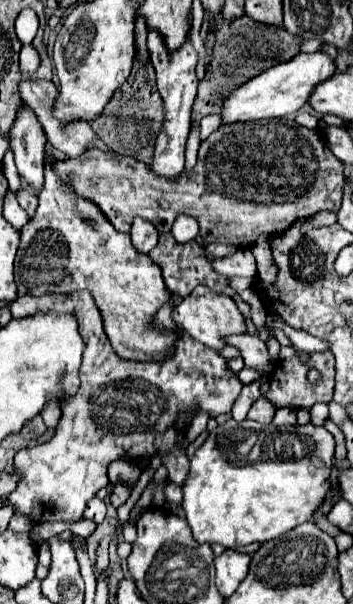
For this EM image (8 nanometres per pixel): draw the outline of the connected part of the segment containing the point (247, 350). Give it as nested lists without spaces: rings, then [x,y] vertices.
[[[241,334],[241,336],[227,338],[227,344],[233,344],[233,346],[237,346],[241,350],[241,356],[243,356],[247,368],[257,370],[263,376],[269,376],[269,372],[273,370],[271,356],[265,350],[265,342],[261,338],[255,338],[255,336],[249,336],[249,334]]]

